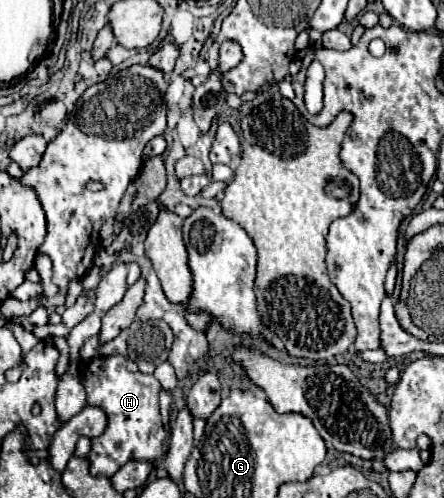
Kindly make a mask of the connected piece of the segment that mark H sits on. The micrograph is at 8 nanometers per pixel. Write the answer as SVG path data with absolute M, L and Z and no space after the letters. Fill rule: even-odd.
M123 355L95 357L91 363L81 365L81 375L87 389L87 403L101 407L109 419L105 433L91 439L91 473L113 477L131 459L157 459L163 453L163 439L167 435L159 415L159 381L153 375L127 371L127 361Z

